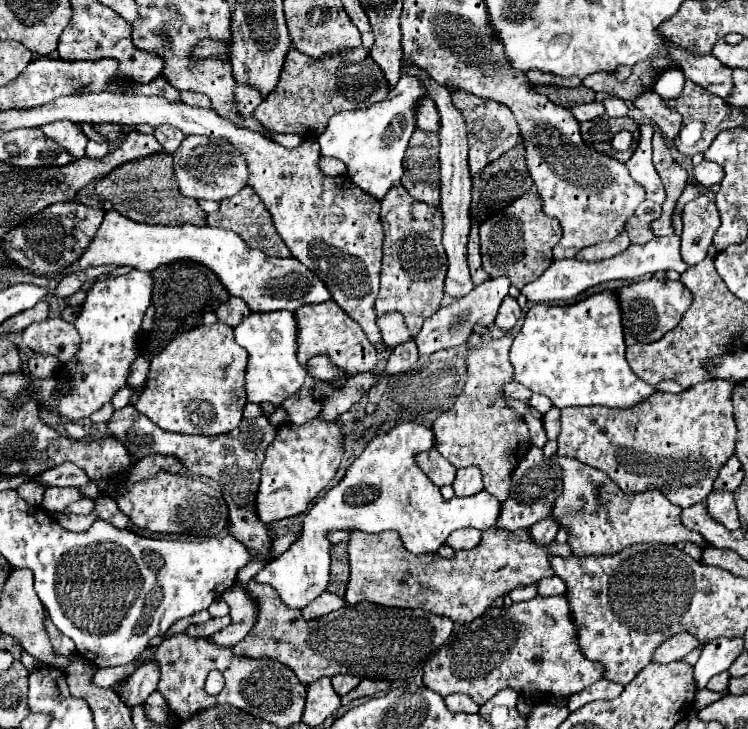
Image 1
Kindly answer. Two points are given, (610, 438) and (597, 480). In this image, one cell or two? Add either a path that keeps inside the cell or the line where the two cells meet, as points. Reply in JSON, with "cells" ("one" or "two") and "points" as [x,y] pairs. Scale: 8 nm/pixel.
{"cells":"two","points":[[557,455],[577,458],[580,462],[588,464],[588,466],[602,470],[627,495],[647,492],[648,490],[660,490],[673,504]]}

